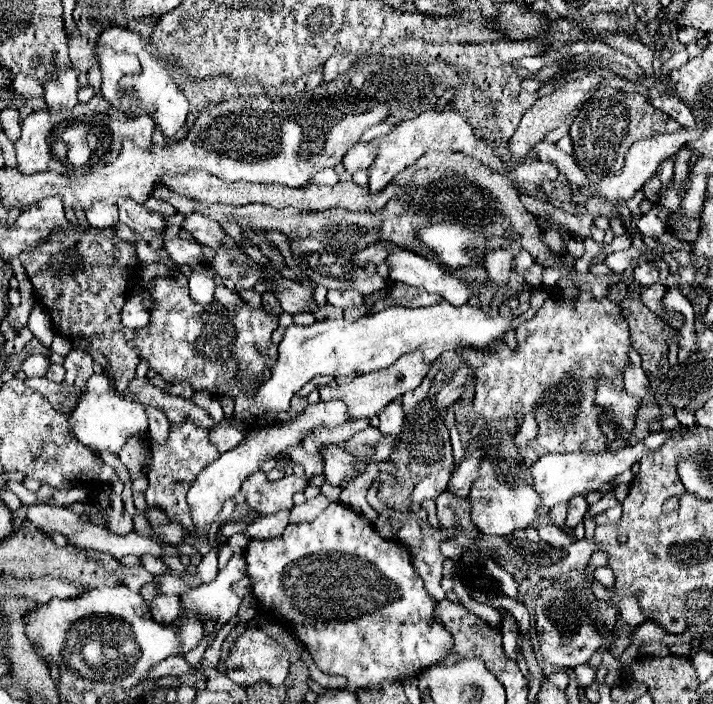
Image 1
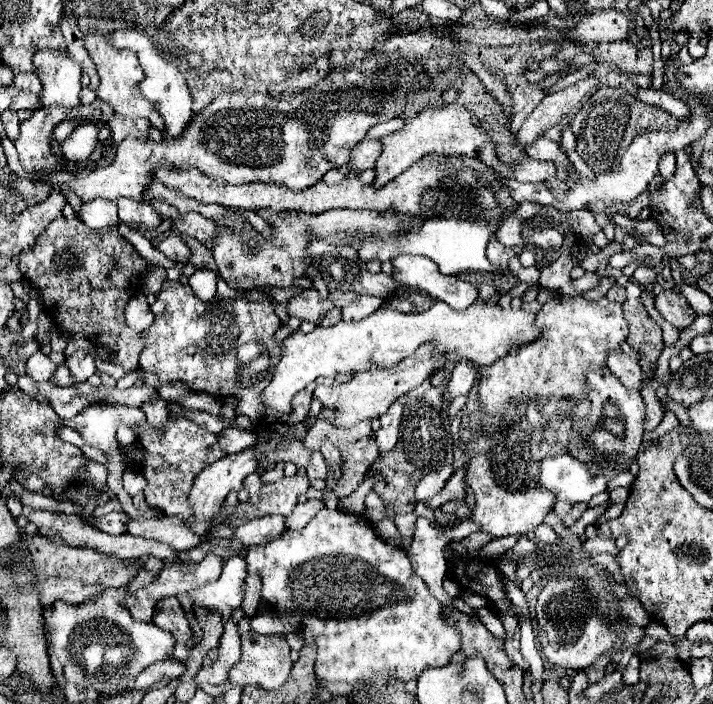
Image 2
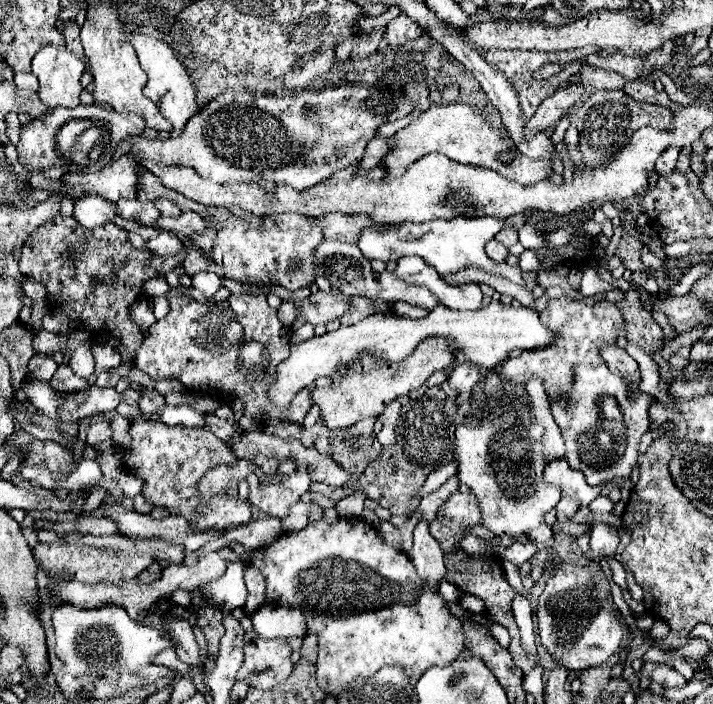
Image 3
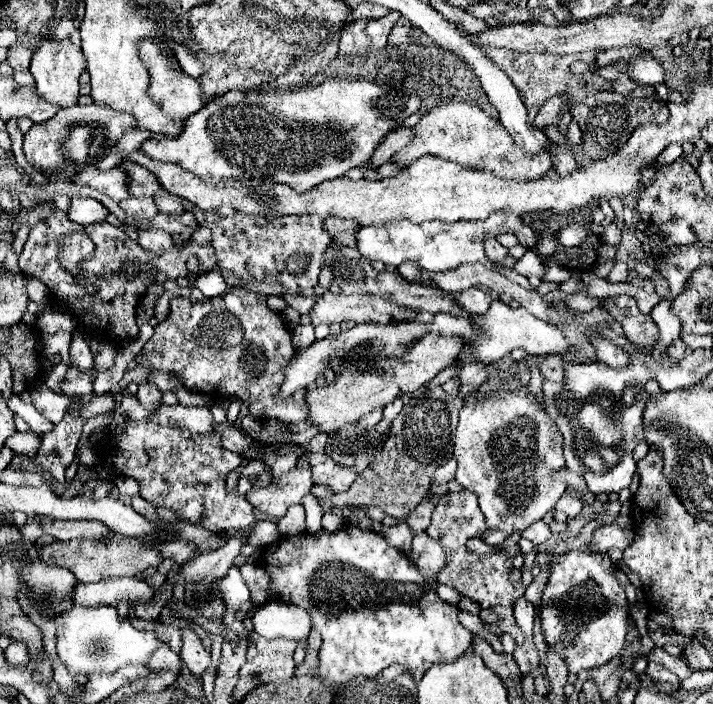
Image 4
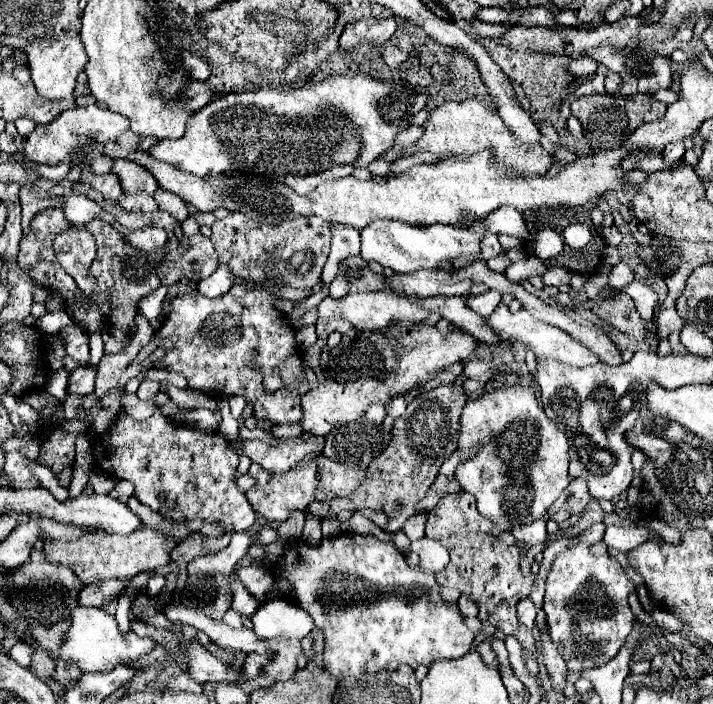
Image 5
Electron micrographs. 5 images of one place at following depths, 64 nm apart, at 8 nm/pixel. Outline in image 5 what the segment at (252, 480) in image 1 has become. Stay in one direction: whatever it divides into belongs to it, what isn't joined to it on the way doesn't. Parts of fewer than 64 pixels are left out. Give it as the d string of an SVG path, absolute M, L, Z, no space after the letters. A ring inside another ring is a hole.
M304 460L286 474L272 476L266 486L248 490L246 498L268 522L284 522L290 510L304 510L314 502L316 482L316 462Z

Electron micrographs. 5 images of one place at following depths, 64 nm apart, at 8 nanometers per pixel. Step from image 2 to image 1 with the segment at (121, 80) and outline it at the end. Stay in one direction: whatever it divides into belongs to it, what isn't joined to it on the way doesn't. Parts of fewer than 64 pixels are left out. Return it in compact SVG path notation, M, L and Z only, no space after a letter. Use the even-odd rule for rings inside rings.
M98 48L98 64L102 70L102 96L112 106L120 106L118 96L122 92L118 88L118 80L124 74L138 74L140 70L138 58L128 54L114 54L110 48Z

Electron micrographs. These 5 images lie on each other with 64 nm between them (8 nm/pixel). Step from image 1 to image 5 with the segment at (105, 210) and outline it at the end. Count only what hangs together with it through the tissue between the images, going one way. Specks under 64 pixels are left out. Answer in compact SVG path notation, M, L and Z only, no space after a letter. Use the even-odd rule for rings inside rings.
M68 194L64 196L64 206L62 206L66 220L74 226L82 226L88 224L94 218L100 218L102 214L102 206L96 204L94 200L80 196L80 194Z

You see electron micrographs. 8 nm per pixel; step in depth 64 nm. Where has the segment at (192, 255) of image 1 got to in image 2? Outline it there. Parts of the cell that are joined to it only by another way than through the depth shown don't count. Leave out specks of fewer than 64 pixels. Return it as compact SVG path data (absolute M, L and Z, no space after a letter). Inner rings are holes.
M166 236L162 242L158 242L156 248L178 264L186 264L190 260L190 254L192 254L190 248L178 236Z

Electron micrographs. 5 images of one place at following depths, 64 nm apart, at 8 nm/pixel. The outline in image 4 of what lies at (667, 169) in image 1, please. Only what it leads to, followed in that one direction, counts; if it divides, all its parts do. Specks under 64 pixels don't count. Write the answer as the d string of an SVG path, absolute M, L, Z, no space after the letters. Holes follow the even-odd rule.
M670 144L670 146L656 158L656 170L664 168L664 166L670 166L680 154L682 154L682 146L680 146L680 144Z

